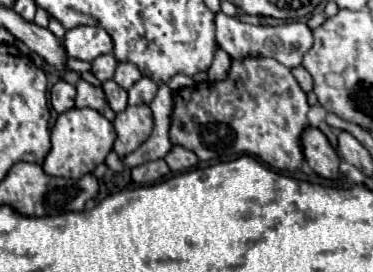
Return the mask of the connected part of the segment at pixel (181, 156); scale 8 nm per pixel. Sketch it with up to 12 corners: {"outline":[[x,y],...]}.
{"outline":[[173,146],[163,160],[173,172],[199,162],[191,150]]}

